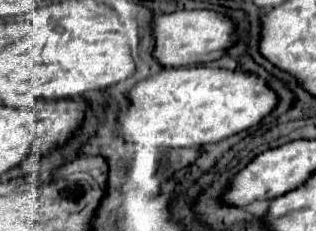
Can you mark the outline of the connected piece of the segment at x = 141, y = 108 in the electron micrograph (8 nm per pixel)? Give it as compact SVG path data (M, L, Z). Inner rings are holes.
M187 66L165 68L157 76L139 82L131 92L131 106L119 118L119 134L131 142L159 142L167 148L205 146L257 126L279 104L275 90L251 72ZM207 68L207 70L189 70Z

